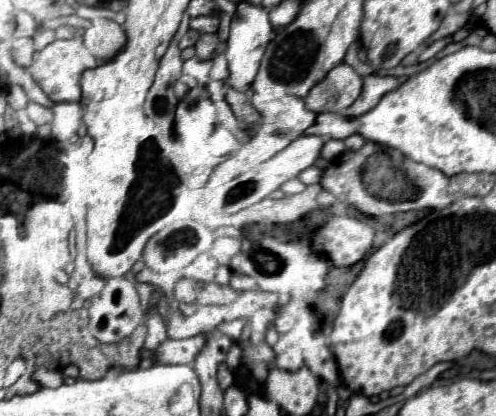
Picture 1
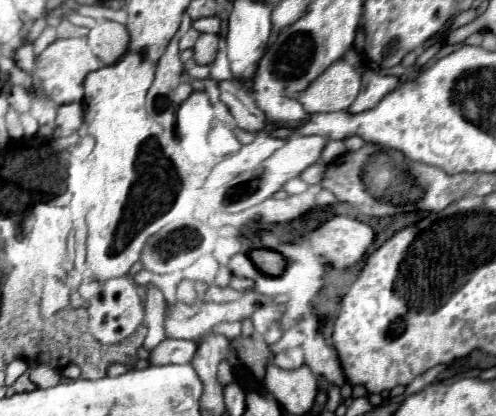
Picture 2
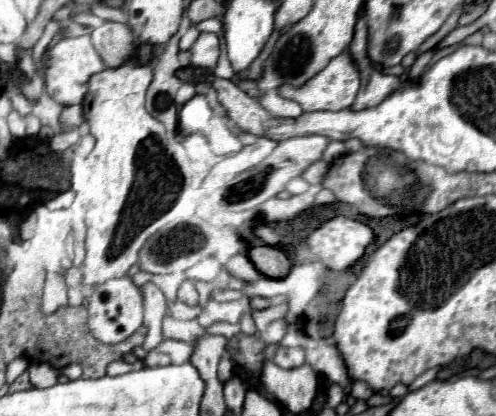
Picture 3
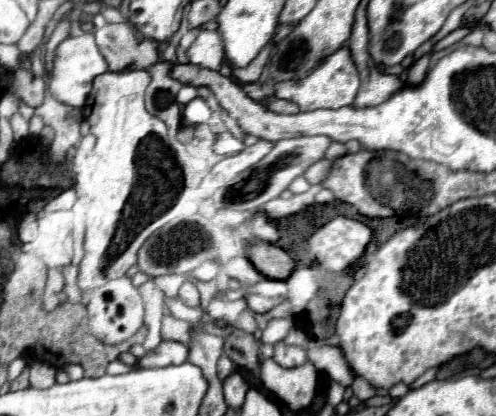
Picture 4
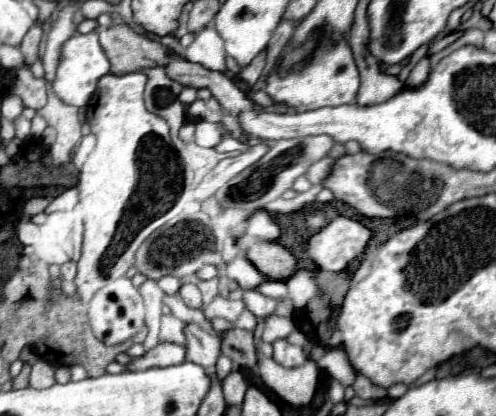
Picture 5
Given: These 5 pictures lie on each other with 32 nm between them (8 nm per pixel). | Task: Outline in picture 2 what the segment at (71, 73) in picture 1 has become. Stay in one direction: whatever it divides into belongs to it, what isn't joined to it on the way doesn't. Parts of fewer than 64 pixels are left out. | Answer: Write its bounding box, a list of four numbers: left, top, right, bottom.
[34,38,102,104]

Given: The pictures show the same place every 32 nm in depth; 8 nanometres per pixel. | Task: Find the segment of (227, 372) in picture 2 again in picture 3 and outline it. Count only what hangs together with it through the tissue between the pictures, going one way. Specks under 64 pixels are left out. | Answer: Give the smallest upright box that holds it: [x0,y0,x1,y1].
[218,356,234,384]

